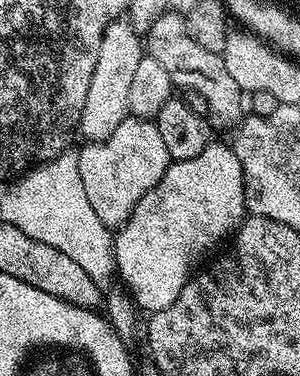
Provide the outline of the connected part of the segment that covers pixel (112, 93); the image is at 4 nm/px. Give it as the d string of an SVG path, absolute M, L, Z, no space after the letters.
M125 18L111 21L101 45L97 47L95 74L91 78L91 86L87 90L87 102L83 106L79 125L80 135L89 136L85 138L107 137L113 133L115 126L119 126L119 122L123 122L130 115L128 106L130 83L142 55L143 40L132 23Z

